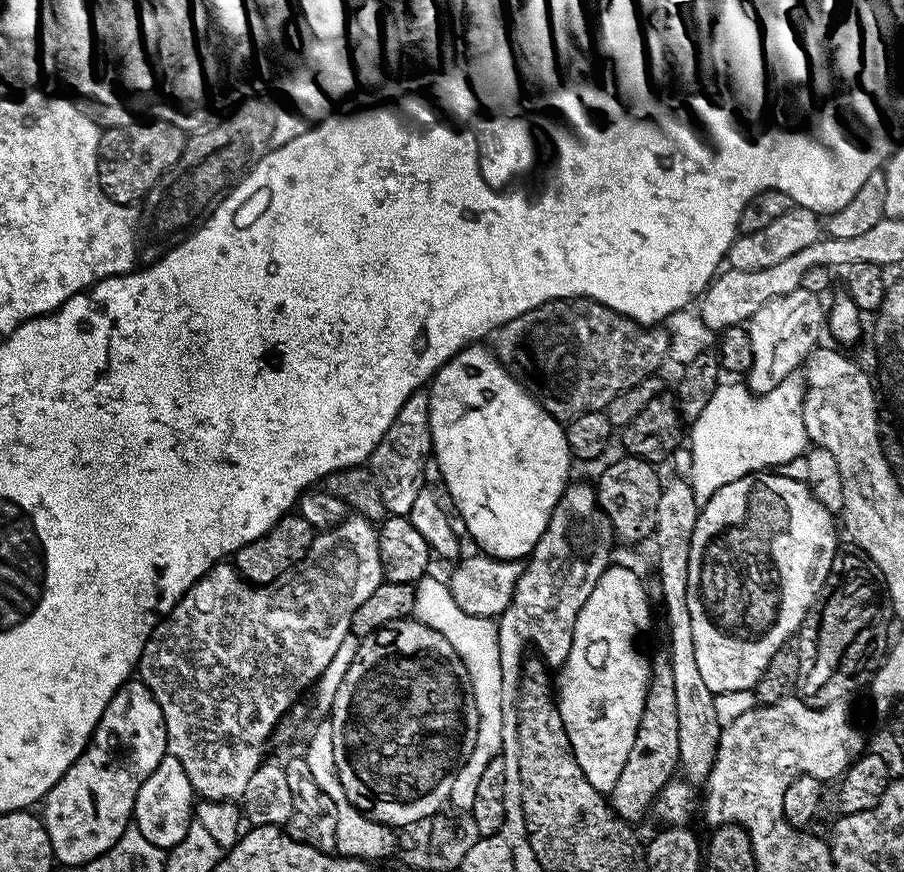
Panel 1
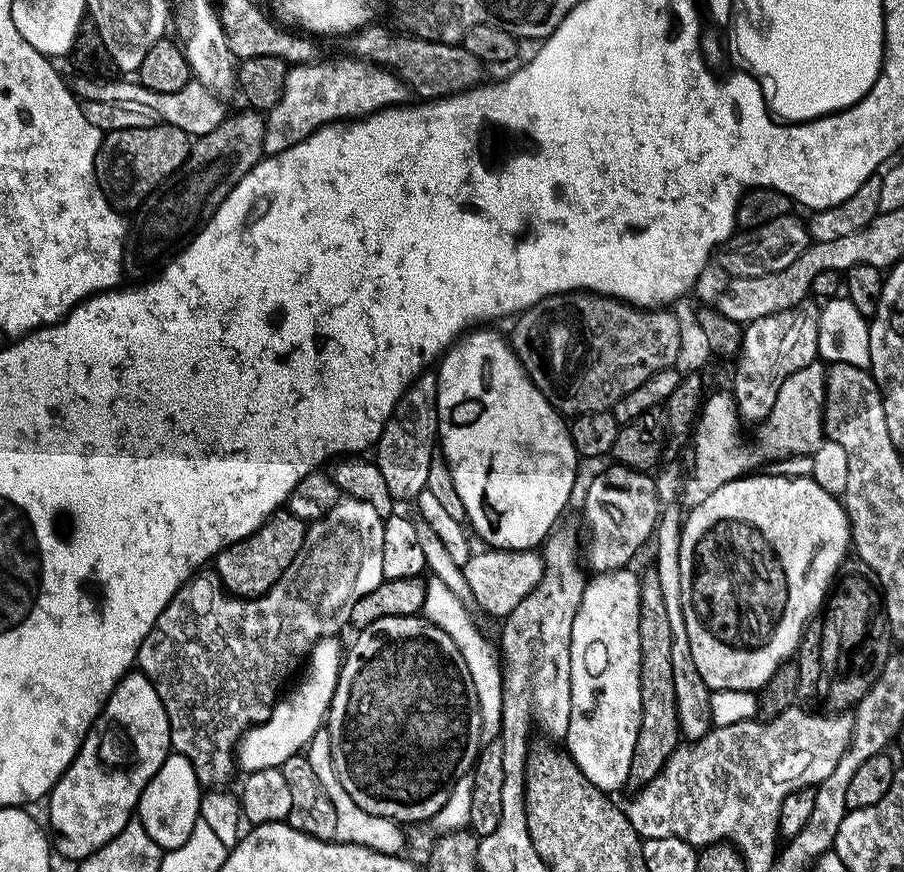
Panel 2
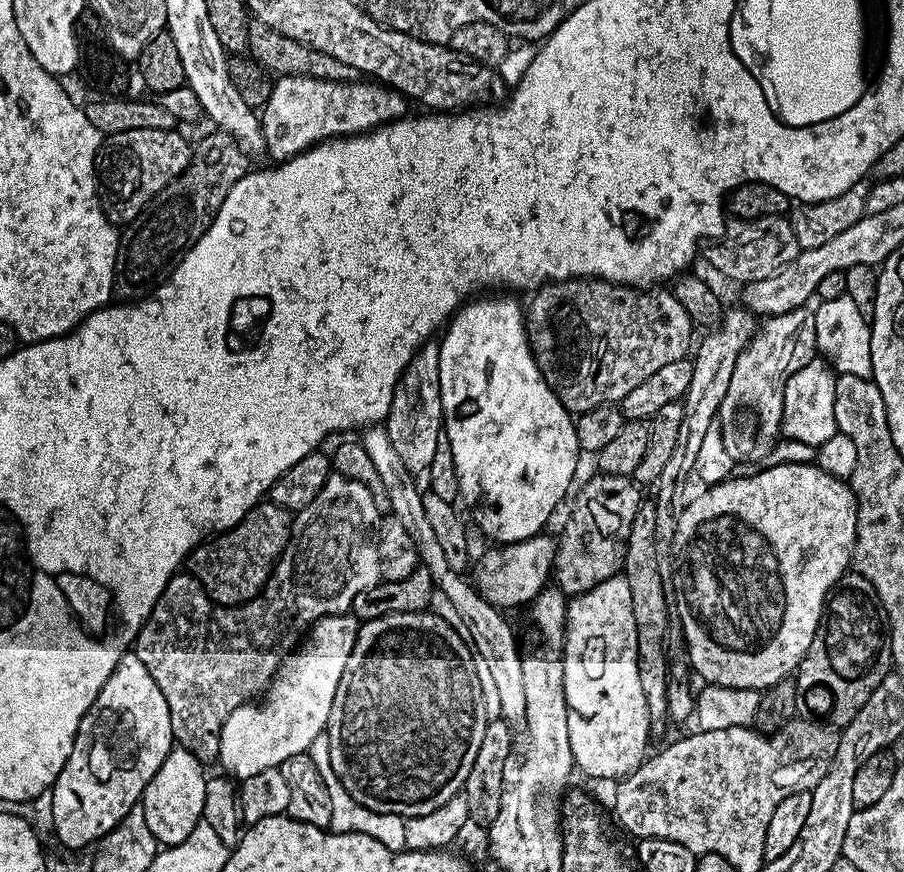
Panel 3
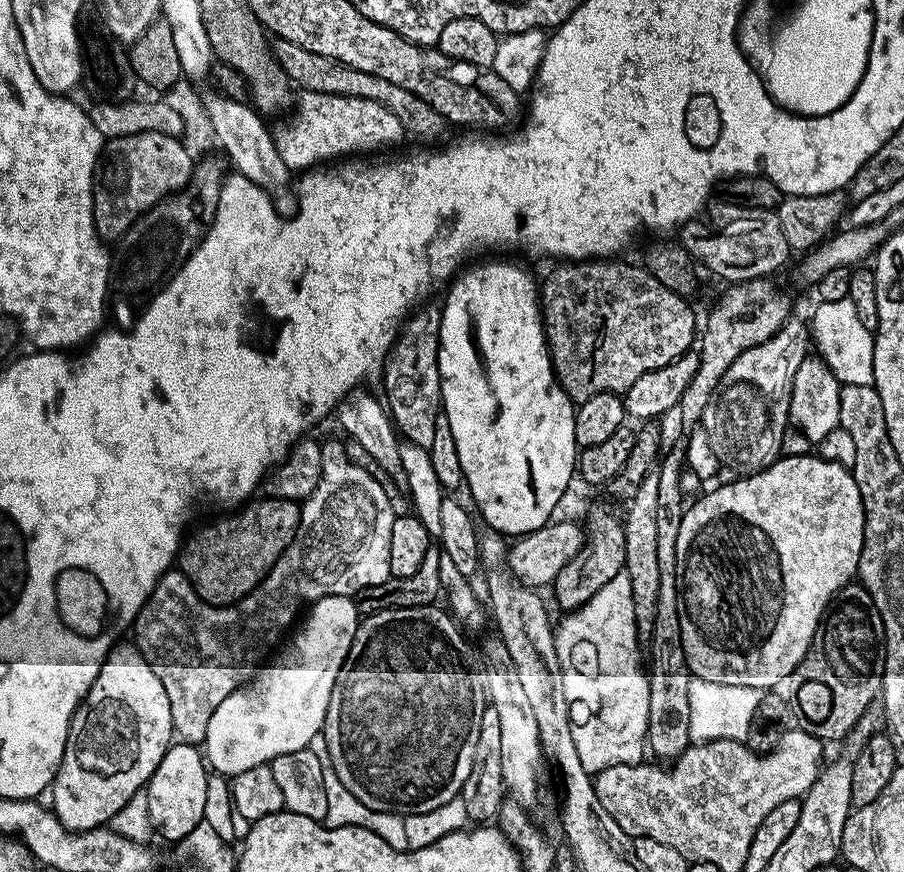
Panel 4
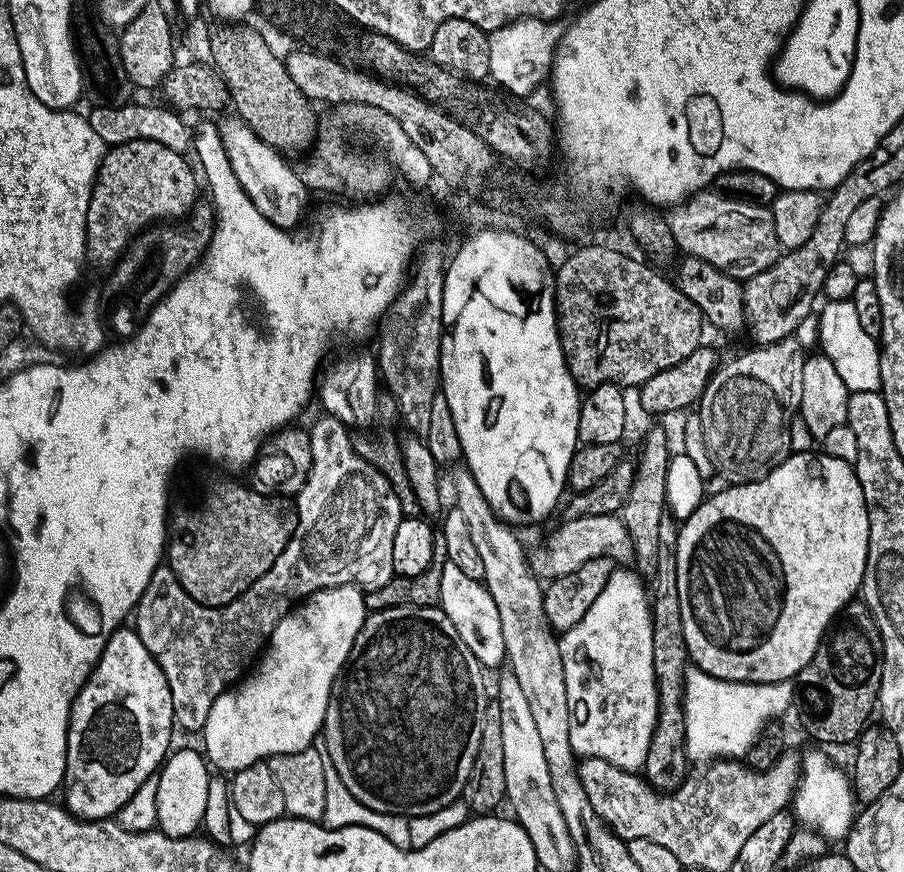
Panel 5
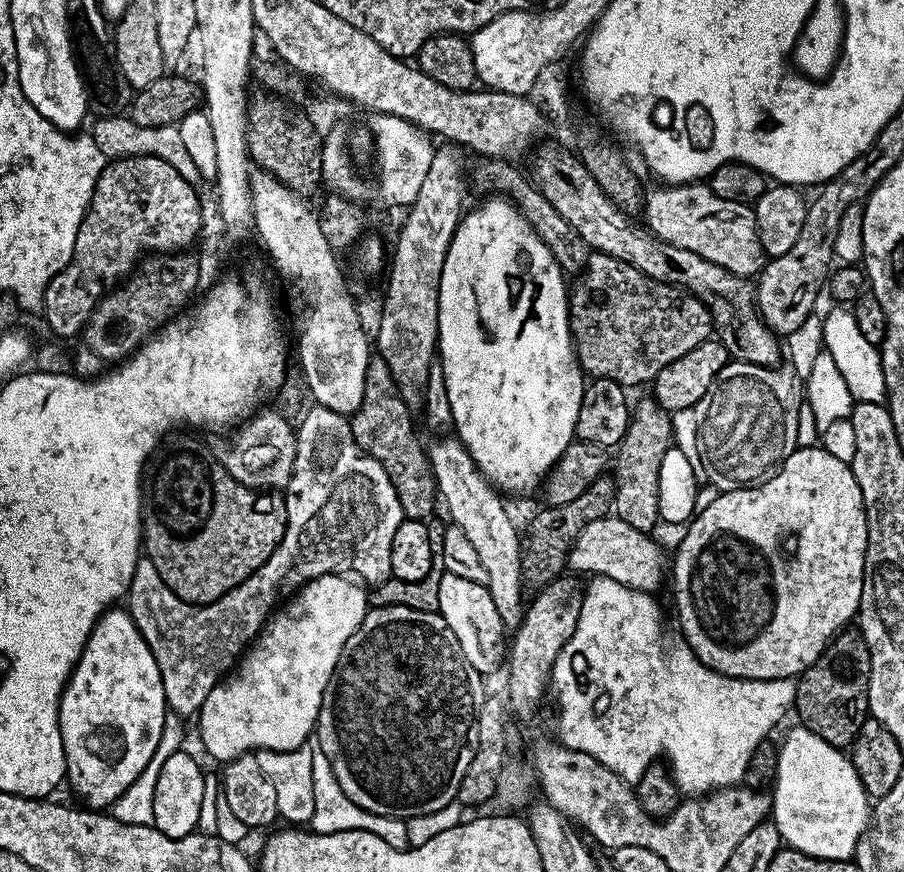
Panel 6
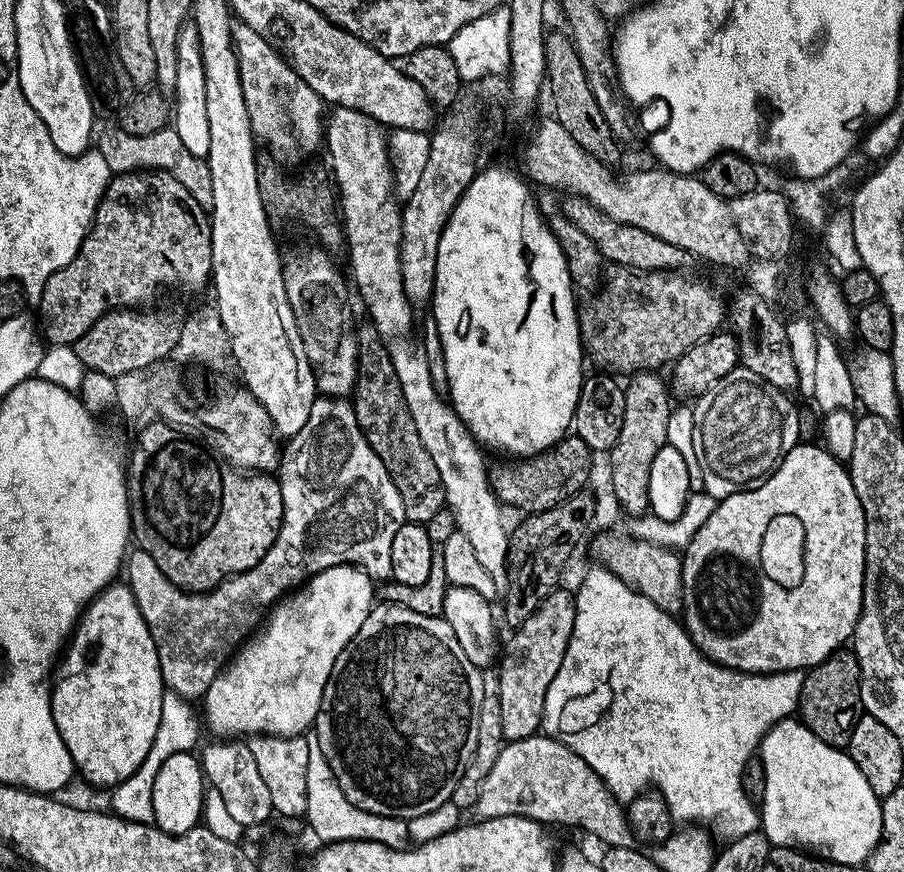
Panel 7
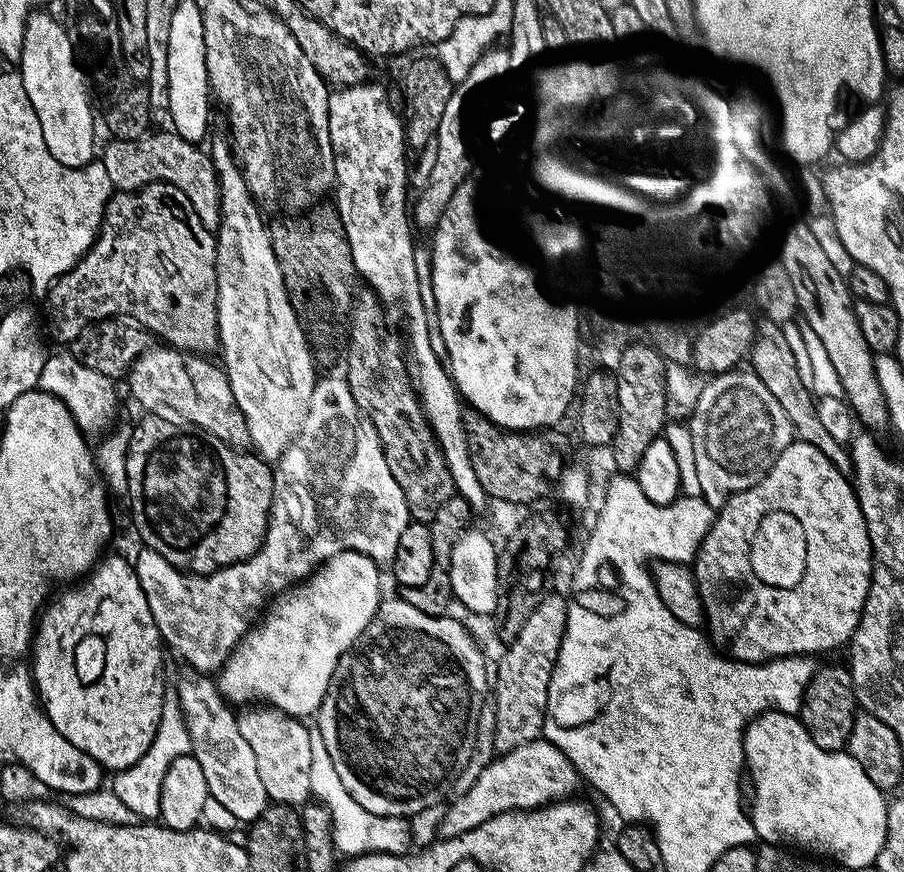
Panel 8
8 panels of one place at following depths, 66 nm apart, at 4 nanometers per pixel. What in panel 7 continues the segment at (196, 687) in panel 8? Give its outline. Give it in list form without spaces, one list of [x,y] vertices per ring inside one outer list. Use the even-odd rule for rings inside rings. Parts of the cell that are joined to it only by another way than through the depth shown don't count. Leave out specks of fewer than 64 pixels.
[[[224,738],[221,744],[208,744],[202,755],[202,767],[207,780],[214,791],[220,795],[228,816],[236,824],[244,828],[252,828],[263,822],[267,816],[273,815],[270,802],[270,790],[266,782],[262,782],[262,774],[258,774],[258,765],[254,762],[254,754],[250,754],[247,743],[236,738]]]

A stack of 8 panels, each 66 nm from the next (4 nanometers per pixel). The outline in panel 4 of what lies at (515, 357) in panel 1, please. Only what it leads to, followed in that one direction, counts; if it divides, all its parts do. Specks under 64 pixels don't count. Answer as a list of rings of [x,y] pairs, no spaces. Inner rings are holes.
[[[597,258],[595,260],[581,260],[579,262],[560,262],[556,269],[549,274],[545,280],[542,280],[542,315],[544,317],[544,337],[548,343],[548,353],[552,359],[552,369],[556,375],[557,382],[562,386],[562,390],[566,390],[568,397],[574,401],[577,405],[582,402],[586,402],[586,398],[594,398],[594,394],[602,394],[603,392],[615,392],[617,394],[623,394],[627,388],[634,386],[634,382],[638,382],[638,378],[642,378],[642,374],[646,374],[650,370],[658,370],[662,366],[666,366],[670,362],[674,362],[678,357],[680,357],[684,352],[689,351],[693,347],[694,341],[698,336],[698,324],[696,328],[696,316],[692,313],[692,308],[688,305],[689,301],[683,296],[674,294],[674,290],[666,290],[666,286],[662,286],[662,282],[658,282],[658,278],[654,278],[648,273],[647,268],[641,266],[639,263],[636,264],[612,264],[616,262],[609,262],[604,258]]]

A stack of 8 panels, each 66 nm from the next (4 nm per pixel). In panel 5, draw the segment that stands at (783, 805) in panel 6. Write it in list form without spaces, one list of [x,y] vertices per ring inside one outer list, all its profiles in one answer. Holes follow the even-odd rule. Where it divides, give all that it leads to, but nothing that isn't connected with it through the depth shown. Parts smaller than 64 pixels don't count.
[[[816,750],[812,752],[802,764],[800,783],[796,785],[796,791],[790,800],[790,808],[795,819],[800,820],[805,829],[819,832],[825,841],[843,841],[848,831],[852,828],[852,822],[858,812],[858,804],[854,799],[852,781],[849,773],[844,772],[827,756],[827,751]]]

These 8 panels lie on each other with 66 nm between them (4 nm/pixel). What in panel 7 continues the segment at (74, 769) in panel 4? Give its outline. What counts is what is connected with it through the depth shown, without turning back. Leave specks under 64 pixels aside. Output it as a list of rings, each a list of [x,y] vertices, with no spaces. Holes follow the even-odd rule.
[[[127,583],[109,584],[85,608],[84,615],[67,641],[66,651],[55,669],[51,686],[54,722],[58,734],[62,734],[66,750],[70,750],[75,771],[105,790],[130,778],[130,774],[142,766],[146,754],[150,754],[150,746],[154,746],[154,734],[158,734],[166,689],[154,638]]]

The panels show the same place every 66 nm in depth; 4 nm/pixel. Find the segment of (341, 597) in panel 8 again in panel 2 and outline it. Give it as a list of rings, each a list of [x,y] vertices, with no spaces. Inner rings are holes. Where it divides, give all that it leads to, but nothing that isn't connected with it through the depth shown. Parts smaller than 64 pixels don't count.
[[[325,638],[318,641],[312,648],[306,661],[306,667],[299,677],[300,685],[292,693],[289,691],[287,695],[277,700],[268,720],[249,728],[240,737],[234,755],[239,767],[244,768],[245,773],[279,768],[286,762],[286,758],[303,753],[307,749],[316,731],[325,723],[328,707],[334,698],[334,690],[342,663],[342,648],[340,652],[338,641],[339,639],[336,638]]]

